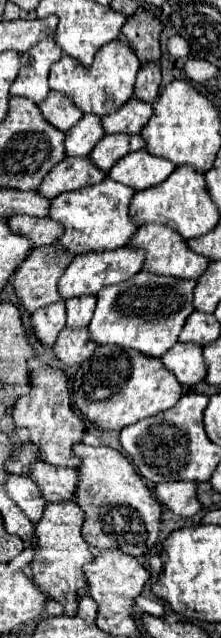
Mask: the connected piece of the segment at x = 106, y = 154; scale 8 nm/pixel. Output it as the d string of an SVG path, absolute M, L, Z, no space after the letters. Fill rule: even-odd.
M114 133L114 135L104 135L102 141L96 145L94 153L90 153L90 159L104 171L108 173L118 159L132 151L140 151L146 147L146 141L142 139L140 133L128 135L128 133Z

